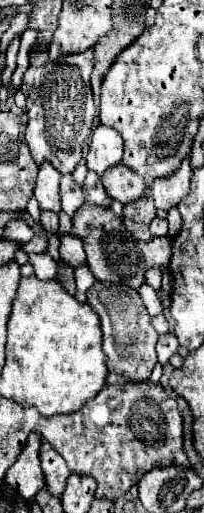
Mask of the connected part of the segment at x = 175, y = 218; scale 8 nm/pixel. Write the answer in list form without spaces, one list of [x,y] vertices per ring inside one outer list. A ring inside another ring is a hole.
[[[173,207],[168,211],[167,221],[169,228],[169,236],[175,237],[176,232],[178,234],[181,230],[181,226],[183,223],[182,216],[176,207]],[[172,231],[174,231],[174,233]]]

